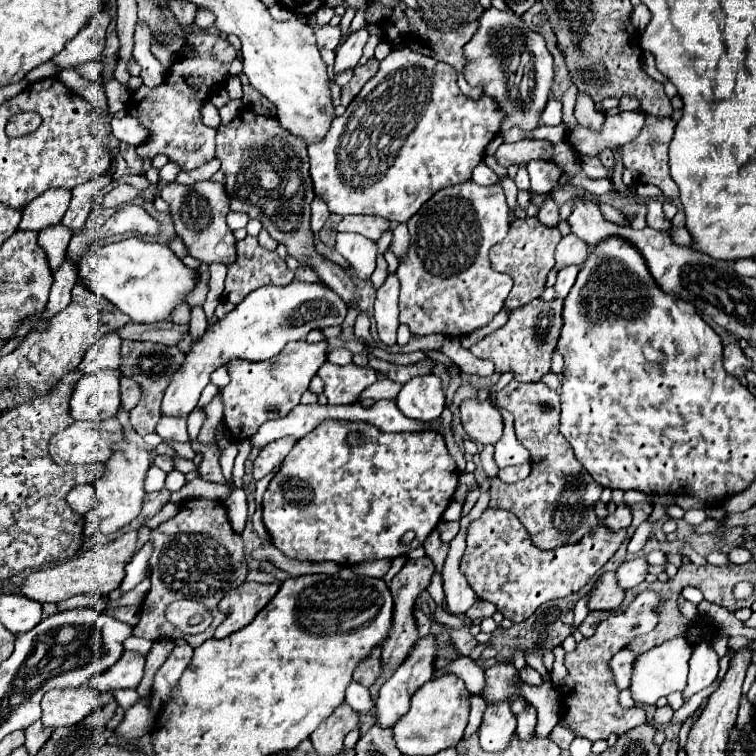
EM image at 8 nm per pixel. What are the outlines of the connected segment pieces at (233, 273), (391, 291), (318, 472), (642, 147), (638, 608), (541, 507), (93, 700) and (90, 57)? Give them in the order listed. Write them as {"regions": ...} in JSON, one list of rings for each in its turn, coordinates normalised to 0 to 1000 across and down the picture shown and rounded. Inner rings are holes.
{"regions":[[[[327,311],[321,319],[313,319],[313,345],[300,351],[300,369],[298,369],[298,396],[306,401],[319,401],[332,385],[348,380],[348,377],[380,377],[388,372],[388,358],[380,356],[377,345],[369,343],[366,335],[353,332],[343,324],[340,313]]],[[[515,361],[497,386],[496,425],[501,448],[512,458],[525,454],[528,427],[528,369]]],[[[433,554],[427,557],[422,565],[417,565],[409,575],[403,575],[401,581],[396,581],[385,599],[377,604],[372,620],[361,628],[351,657],[348,657],[348,692],[353,697],[353,705],[358,708],[358,718],[382,739],[393,739],[393,742],[443,742],[448,747],[472,747],[480,742],[496,742],[496,739],[522,739],[530,734],[538,734],[541,729],[552,726],[565,708],[578,697],[578,692],[583,689],[586,676],[591,673],[591,668],[597,665],[597,657],[604,647],[604,634],[607,634],[607,623],[602,618],[602,610],[597,607],[597,602],[591,599],[586,575],[578,570],[557,570],[557,573],[507,573],[501,570],[496,562],[483,560],[483,557],[446,557],[446,554]],[[464,567],[480,573],[480,589],[464,591],[456,586],[459,573],[464,573]],[[538,702],[549,702],[549,713],[541,721],[530,718],[530,710]]],[[[856,155],[853,160],[853,168],[851,173],[845,176],[845,181],[829,192],[821,194],[821,210],[824,210],[824,218],[837,229],[837,237],[843,245],[851,245],[851,242],[864,242],[869,247],[877,250],[877,255],[888,263],[896,263],[898,261],[898,247],[893,245],[893,239],[888,237],[885,231],[885,205],[882,205],[882,194],[890,184],[890,176],[893,176],[893,157],[888,155]]],[[[853,782],[843,787],[843,792],[824,811],[816,811],[795,821],[784,843],[771,845],[769,851],[763,851],[761,861],[747,866],[747,882],[753,890],[747,901],[739,906],[739,914],[745,919],[745,938],[747,938],[745,954],[755,962],[755,967],[763,975],[776,975],[782,980],[803,978],[808,970],[824,972],[827,967],[851,959],[856,954],[856,943],[851,935],[824,938],[819,933],[821,911],[813,906],[813,896],[806,882],[806,874],[816,861],[827,858],[843,840],[858,837],[869,827],[869,816],[864,808],[866,798],[869,790],[864,782]]],[[[679,501],[657,520],[657,538],[676,544],[684,581],[702,599],[702,626],[687,639],[665,639],[660,631],[647,631],[647,671],[665,671],[684,681],[689,692],[702,692],[705,718],[716,726],[753,721],[779,705],[792,692],[784,673],[798,649],[766,607],[761,607],[755,589],[739,573],[739,533],[739,517],[726,515],[716,504],[687,507]]],[[[115,903],[102,911],[67,911],[54,927],[54,956],[65,964],[94,962],[134,935],[134,919]]],[[[131,15],[131,20],[126,20],[126,25],[120,25],[115,36],[99,52],[94,52],[94,57],[89,57],[89,62],[78,73],[70,75],[75,94],[131,78],[139,65],[139,38],[144,28],[144,15]]]]}

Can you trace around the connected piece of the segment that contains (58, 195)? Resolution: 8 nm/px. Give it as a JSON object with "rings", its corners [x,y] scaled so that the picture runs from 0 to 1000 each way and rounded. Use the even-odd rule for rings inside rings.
{"rings":[[[65,250],[57,258],[46,261],[36,274],[30,274],[30,290],[25,303],[54,306],[81,295],[89,274],[91,274],[94,253]]]}

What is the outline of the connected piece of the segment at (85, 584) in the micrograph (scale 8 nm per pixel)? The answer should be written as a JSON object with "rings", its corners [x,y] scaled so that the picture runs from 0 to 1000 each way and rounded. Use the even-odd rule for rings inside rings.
{"rings":[[[173,700],[171,705],[160,708],[157,713],[147,716],[142,721],[118,726],[115,731],[110,731],[104,737],[97,737],[97,739],[86,742],[83,747],[73,747],[73,750],[62,750],[62,753],[41,758],[28,776],[28,787],[38,790],[38,792],[46,792],[52,798],[60,798],[60,795],[62,798],[75,798],[75,795],[91,792],[91,790],[104,787],[104,784],[120,784],[120,787],[142,790],[149,779],[157,779],[157,774],[165,763],[165,747],[171,745],[171,739],[179,731],[181,708],[184,708],[184,702]]]}

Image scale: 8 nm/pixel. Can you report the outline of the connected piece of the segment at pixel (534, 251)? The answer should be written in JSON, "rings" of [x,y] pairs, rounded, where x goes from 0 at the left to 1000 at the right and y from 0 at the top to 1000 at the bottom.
{"rings":[[[710,287],[681,290],[676,295],[676,300],[673,300],[673,311],[649,329],[649,351],[652,351],[652,356],[676,364],[679,372],[681,372],[673,393],[668,396],[668,409],[671,411],[692,406],[700,398],[705,398],[705,396],[718,390],[724,361],[734,351],[734,327],[742,319],[742,313],[745,311],[742,311],[742,306],[737,300],[724,300]]]}

